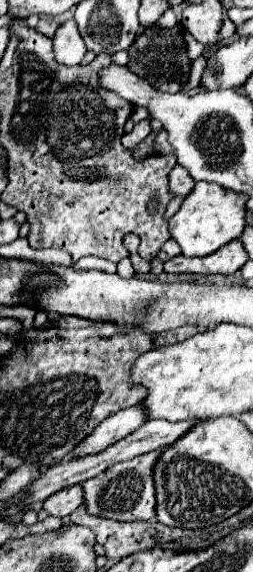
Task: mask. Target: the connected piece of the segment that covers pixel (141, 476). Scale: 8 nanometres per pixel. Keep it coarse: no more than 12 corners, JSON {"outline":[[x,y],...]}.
{"outline":[[159,451],[83,481],[87,513],[115,521],[155,517]]}

